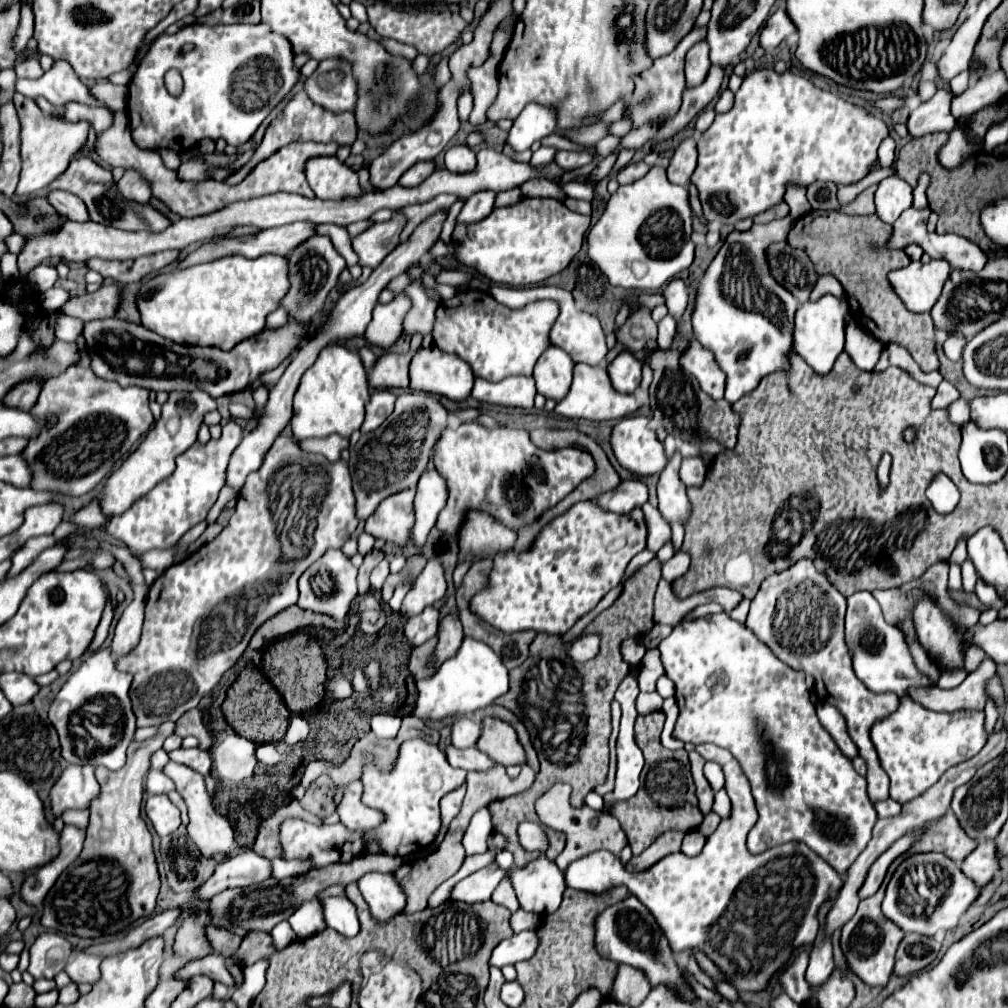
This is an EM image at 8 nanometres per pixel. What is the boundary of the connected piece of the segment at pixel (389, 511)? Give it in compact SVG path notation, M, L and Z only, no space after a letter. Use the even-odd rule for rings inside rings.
M401 490L399 494L393 494L391 498L385 498L375 514L367 518L365 532L373 534L375 538L393 542L397 546L403 546L411 538L411 528L415 522L413 516L413 498L415 490Z

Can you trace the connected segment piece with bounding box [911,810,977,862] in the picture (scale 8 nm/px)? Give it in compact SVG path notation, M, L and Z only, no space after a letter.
M951 810L947 814L943 814L943 818L931 820L927 824L915 828L915 832L921 832L921 836L919 836L919 842L915 842L915 846L911 846L911 850L941 852L955 862L963 862L963 858L967 858L967 854L977 846L977 840L969 838L963 832L963 828L959 826L959 822Z

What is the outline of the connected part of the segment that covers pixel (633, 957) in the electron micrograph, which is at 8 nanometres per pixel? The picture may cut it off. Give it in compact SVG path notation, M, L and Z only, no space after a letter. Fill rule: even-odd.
M629 894L623 902L607 906L605 910L601 910L597 914L597 918L595 918L595 946L603 958L615 960L617 964L629 964L633 968L643 970L649 976L653 986L671 984L679 992L685 990L687 1000L695 1000L693 992L689 990L689 986L685 984L685 980L681 976L679 964L675 962L675 956L669 948L665 934L657 926L651 912L633 894Z

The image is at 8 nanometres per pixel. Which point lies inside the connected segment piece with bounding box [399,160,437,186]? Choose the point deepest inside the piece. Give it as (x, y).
(418, 172)

